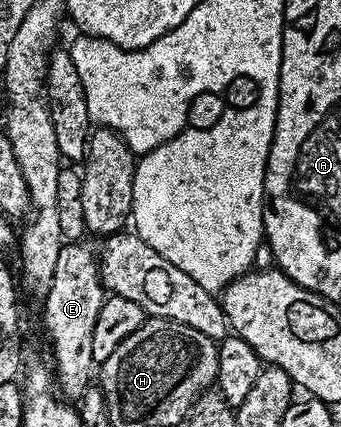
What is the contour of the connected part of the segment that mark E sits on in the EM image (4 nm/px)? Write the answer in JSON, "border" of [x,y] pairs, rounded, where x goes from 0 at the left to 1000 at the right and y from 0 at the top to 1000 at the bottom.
{"border":[[[202,564],[182,576],[150,677],[126,696],[132,785],[155,810],[150,859],[161,871],[161,897],[176,923],[202,939],[235,937],[238,925],[267,904],[261,867],[279,859],[267,827],[267,780],[279,780],[290,724],[314,698],[314,684],[296,667],[287,590],[273,590],[255,571],[249,564]]]}

